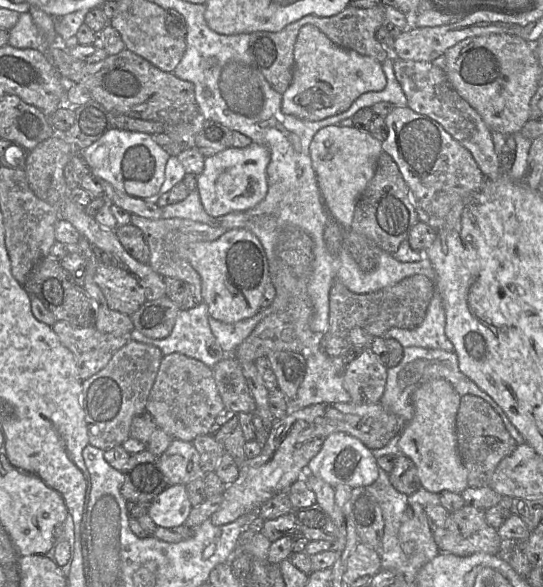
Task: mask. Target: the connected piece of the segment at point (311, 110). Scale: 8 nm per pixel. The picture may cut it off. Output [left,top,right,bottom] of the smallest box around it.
[281,24,386,120]

